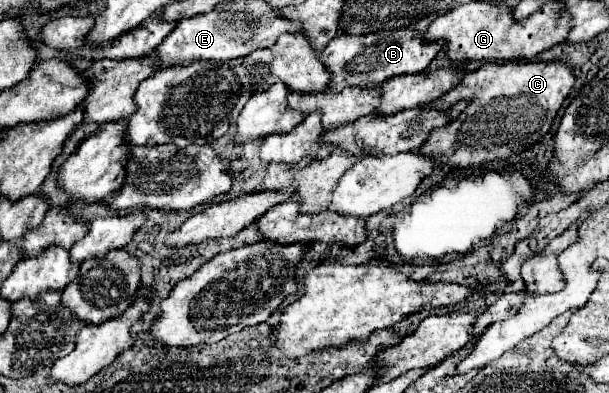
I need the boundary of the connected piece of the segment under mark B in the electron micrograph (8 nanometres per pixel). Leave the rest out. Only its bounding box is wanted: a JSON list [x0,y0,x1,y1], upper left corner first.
[318,28,442,90]

